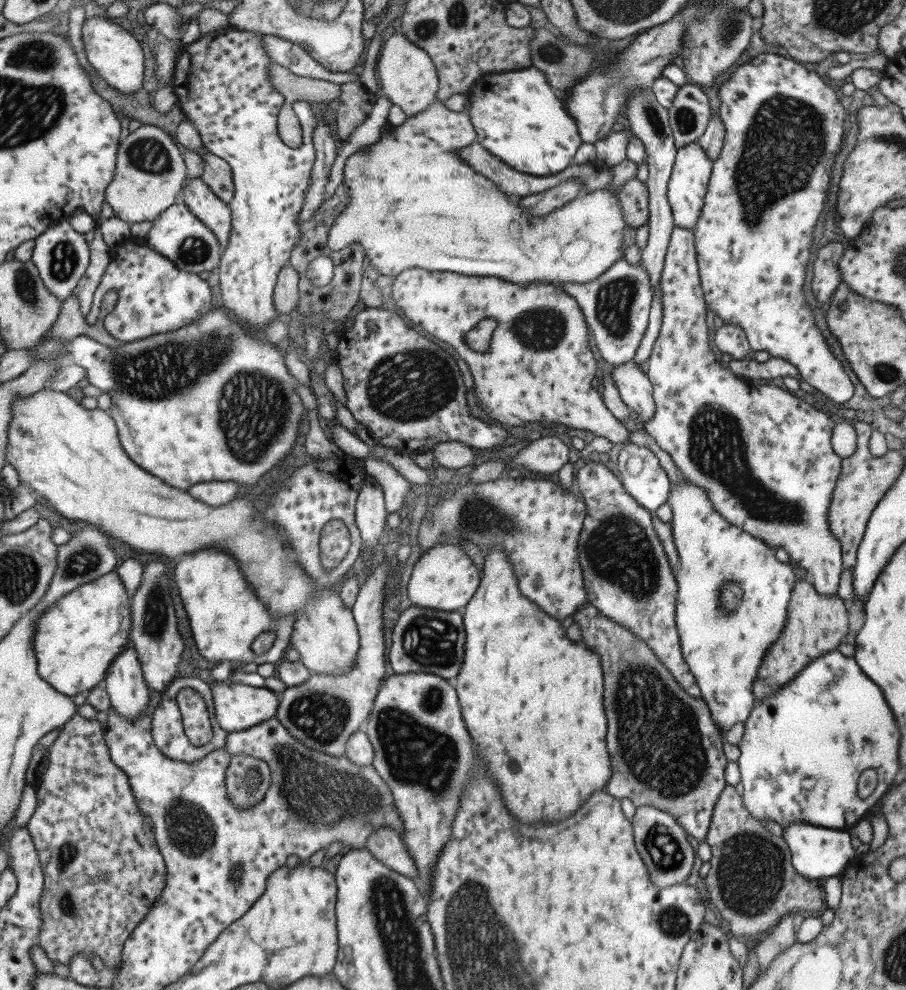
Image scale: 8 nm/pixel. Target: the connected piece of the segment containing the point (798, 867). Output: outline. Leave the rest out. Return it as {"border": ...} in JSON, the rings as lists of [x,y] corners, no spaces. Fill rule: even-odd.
{"border":[[[791,822],[789,826],[783,828],[781,837],[789,847],[790,863],[794,871],[801,874],[805,880],[821,881],[833,876],[838,877],[853,858],[854,850],[849,843],[847,829],[828,829],[803,822]]]}

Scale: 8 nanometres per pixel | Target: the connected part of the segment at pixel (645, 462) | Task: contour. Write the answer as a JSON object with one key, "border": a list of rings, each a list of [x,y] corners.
{"border":[[[631,443],[623,446],[617,454],[617,470],[625,492],[651,514],[667,502],[669,480],[649,449]]]}

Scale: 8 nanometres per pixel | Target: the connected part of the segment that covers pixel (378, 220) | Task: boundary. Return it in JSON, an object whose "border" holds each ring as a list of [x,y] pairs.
{"border":[[[435,100],[425,110],[409,116],[403,121],[403,124],[395,124],[395,126],[387,123],[380,132],[379,140],[365,148],[360,148],[356,152],[347,156],[343,164],[343,180],[341,184],[348,187],[348,204],[344,207],[343,212],[335,216],[330,230],[327,234],[326,246],[331,250],[338,251],[348,247],[349,244],[358,244],[363,247],[363,256],[369,258],[369,264],[380,274],[388,274],[395,276],[407,268],[421,268],[428,271],[454,272],[455,274],[465,276],[491,276],[519,286],[527,286],[527,284],[553,284],[561,287],[561,284],[569,282],[571,284],[587,284],[595,280],[597,276],[602,275],[616,260],[621,258],[621,247],[623,246],[623,232],[628,228],[623,221],[623,215],[620,203],[616,198],[618,192],[629,180],[636,179],[637,166],[636,163],[628,158],[613,165],[610,170],[610,188],[595,190],[589,192],[581,192],[578,197],[563,204],[553,212],[537,217],[535,215],[527,215],[520,206],[516,205],[512,196],[504,194],[503,191],[497,189],[487,178],[475,173],[469,164],[465,164],[455,150],[466,147],[475,142],[476,134],[474,128],[469,122],[467,116],[467,103],[463,105],[463,109],[459,112],[453,112],[444,106],[442,101]]]}

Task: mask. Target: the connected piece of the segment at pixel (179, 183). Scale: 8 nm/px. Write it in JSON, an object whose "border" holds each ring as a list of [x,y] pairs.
{"border":[[[141,125],[118,144],[114,173],[110,184],[105,188],[104,201],[111,208],[113,217],[126,223],[152,221],[163,210],[170,208],[180,198],[185,184],[185,162],[175,140],[157,126]]]}

